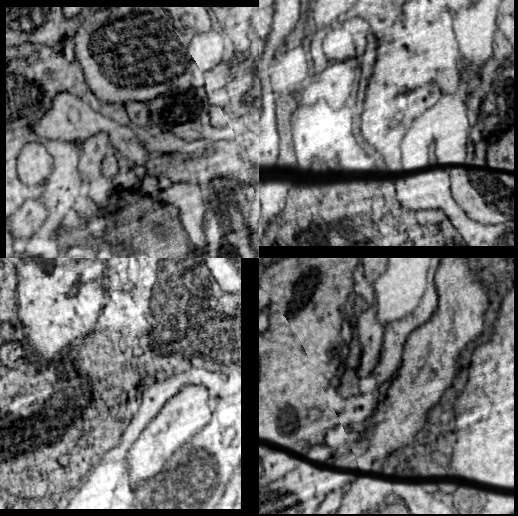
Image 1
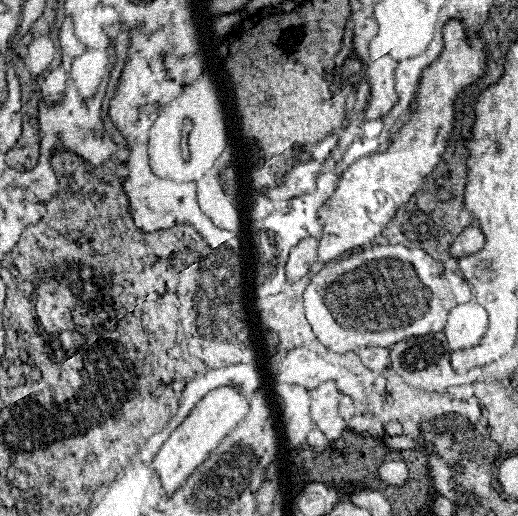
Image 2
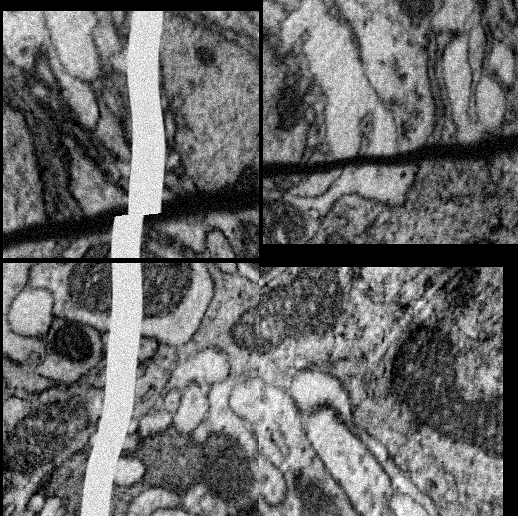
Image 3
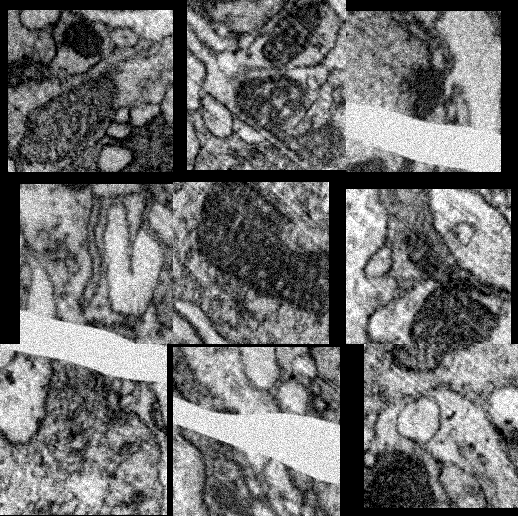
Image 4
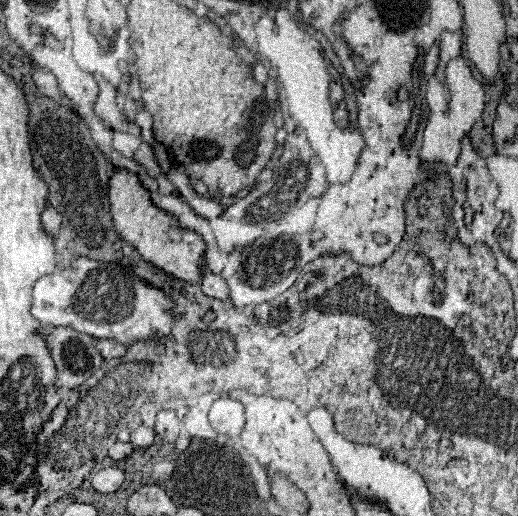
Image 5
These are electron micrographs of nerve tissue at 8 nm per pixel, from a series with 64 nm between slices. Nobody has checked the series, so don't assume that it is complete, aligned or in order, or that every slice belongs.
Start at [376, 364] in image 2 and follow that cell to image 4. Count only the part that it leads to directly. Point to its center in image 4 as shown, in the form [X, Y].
[125, 37]

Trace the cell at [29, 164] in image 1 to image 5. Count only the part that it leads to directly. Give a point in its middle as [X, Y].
[226, 416]

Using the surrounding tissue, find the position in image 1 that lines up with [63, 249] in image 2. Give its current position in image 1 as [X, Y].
[326, 223]

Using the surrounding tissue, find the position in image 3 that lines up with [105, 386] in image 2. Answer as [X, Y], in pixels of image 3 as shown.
[427, 389]

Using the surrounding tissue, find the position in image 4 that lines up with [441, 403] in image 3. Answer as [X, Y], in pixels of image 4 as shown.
[258, 264]

